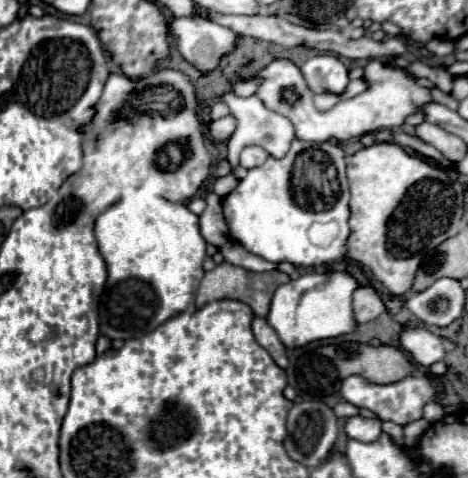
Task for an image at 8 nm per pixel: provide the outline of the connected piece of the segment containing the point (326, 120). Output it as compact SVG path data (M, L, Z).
M287 59L273 61L267 69L259 73L259 77L263 79L263 85L257 89L259 99L267 105L267 109L277 111L287 119L291 119L291 123L295 125L297 139L303 141L329 141L329 139L349 141L361 137L367 131L393 129L403 125L407 117L421 113L425 105L433 103L431 91L417 85L417 81L407 71L397 67L385 67L379 59L371 59L365 65L363 79L369 83L369 87L363 93L355 95L353 99L339 101L329 111L315 109L311 99L311 89L305 85L299 69Z

